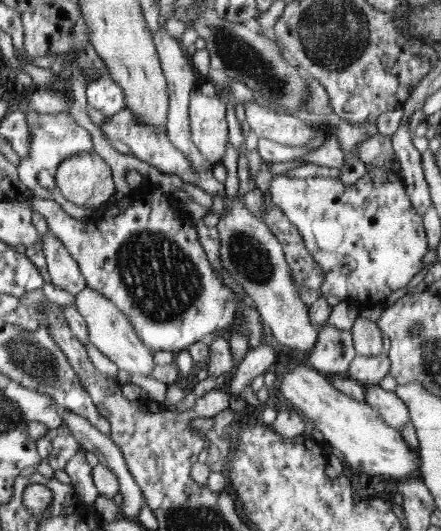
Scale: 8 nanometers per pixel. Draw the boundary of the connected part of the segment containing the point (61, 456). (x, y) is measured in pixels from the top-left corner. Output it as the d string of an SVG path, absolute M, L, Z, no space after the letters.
M66 424L49 429L48 434L36 442L36 449L55 471L65 468L80 448L80 442Z

